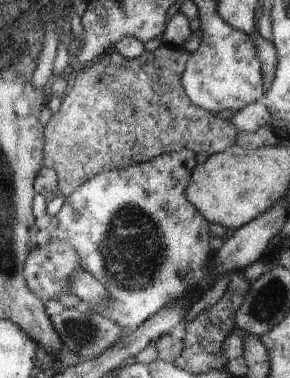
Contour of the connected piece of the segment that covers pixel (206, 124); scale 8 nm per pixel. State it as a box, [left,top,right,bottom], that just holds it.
[43,43,239,197]

